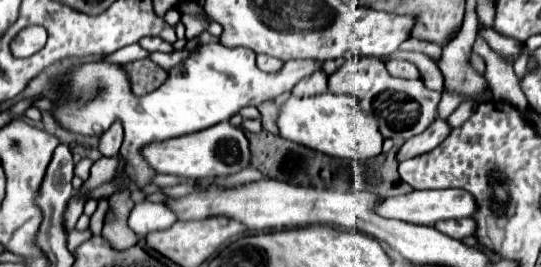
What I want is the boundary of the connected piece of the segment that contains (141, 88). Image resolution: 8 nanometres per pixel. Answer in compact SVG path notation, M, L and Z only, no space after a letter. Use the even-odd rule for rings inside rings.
M149 58L135 60L135 62L127 64L125 70L131 76L131 88L133 88L133 94L137 94L137 96L149 94L155 88L159 88L165 82L165 76L167 76L165 70Z

